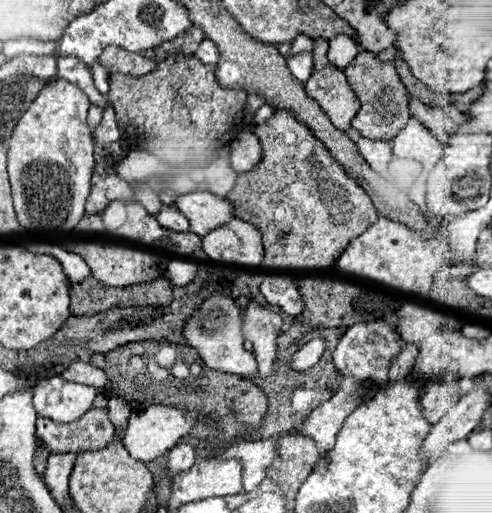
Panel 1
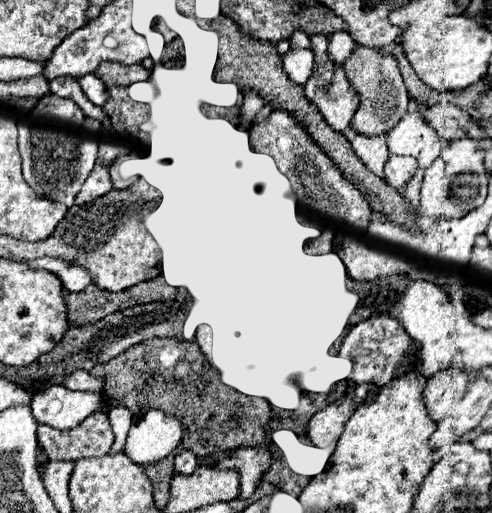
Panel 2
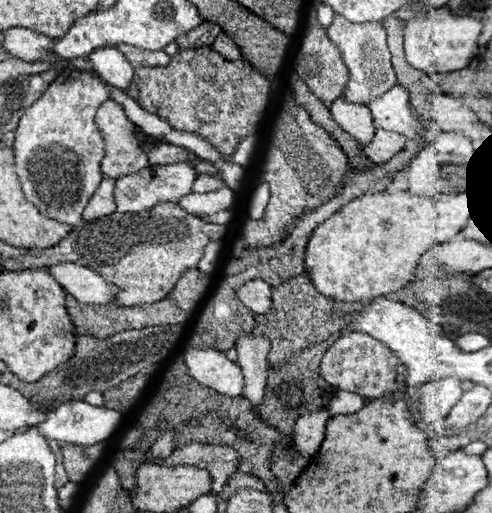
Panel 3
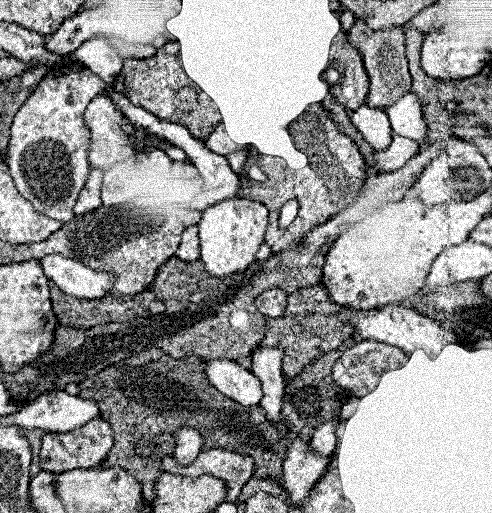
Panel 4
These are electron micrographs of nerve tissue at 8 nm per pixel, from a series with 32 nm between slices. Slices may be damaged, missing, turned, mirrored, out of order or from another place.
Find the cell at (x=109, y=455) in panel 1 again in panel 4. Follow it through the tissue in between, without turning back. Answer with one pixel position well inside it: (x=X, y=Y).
(x=112, y=497)

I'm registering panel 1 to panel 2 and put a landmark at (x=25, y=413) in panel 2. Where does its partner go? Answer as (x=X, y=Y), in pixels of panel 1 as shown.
(x=24, y=403)

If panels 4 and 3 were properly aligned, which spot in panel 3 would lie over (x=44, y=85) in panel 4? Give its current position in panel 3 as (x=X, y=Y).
(x=52, y=89)

